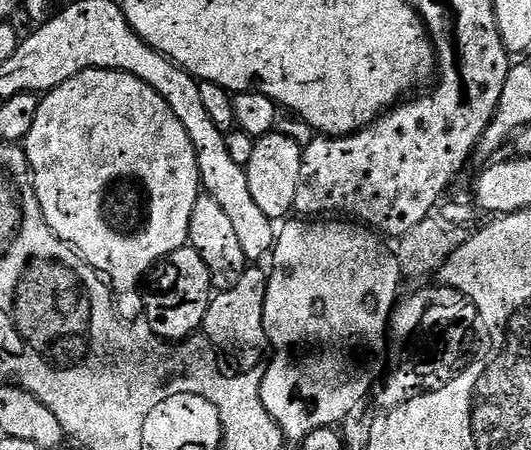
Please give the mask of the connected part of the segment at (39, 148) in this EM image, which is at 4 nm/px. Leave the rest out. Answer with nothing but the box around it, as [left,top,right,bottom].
[24,68,203,297]

